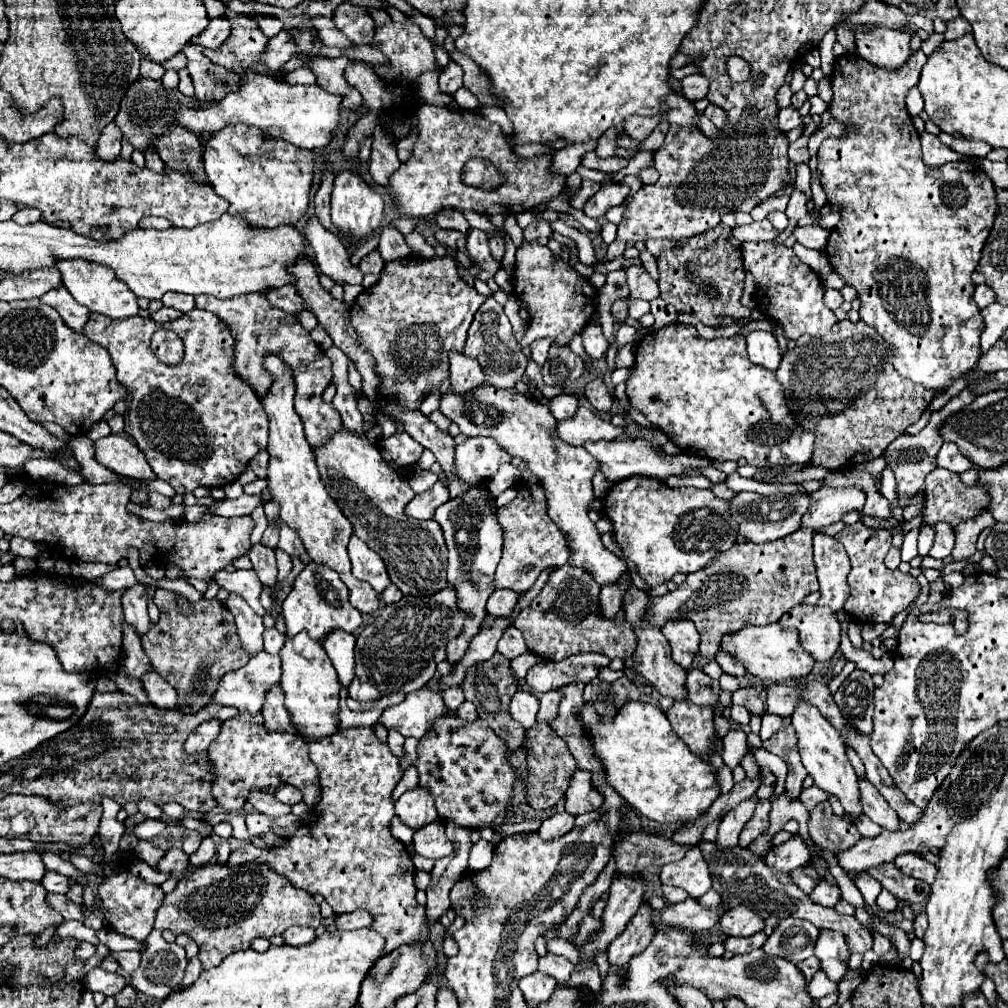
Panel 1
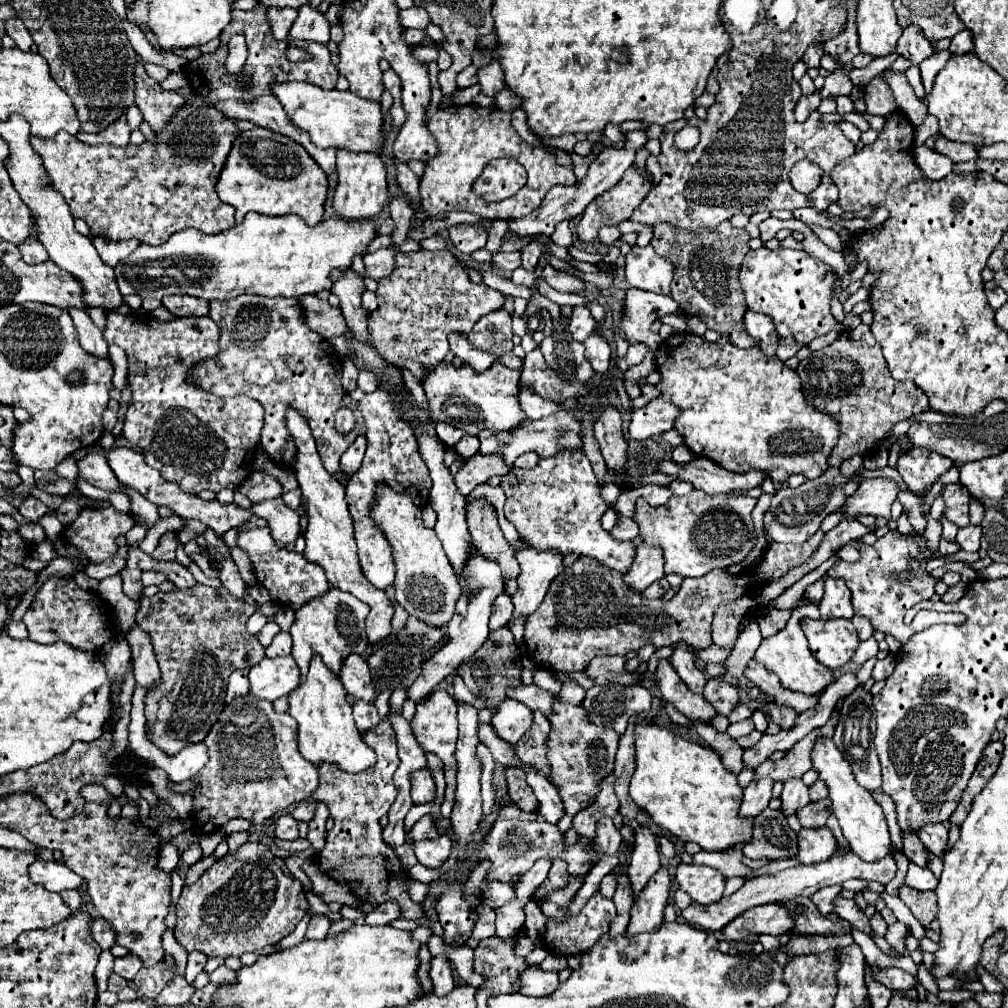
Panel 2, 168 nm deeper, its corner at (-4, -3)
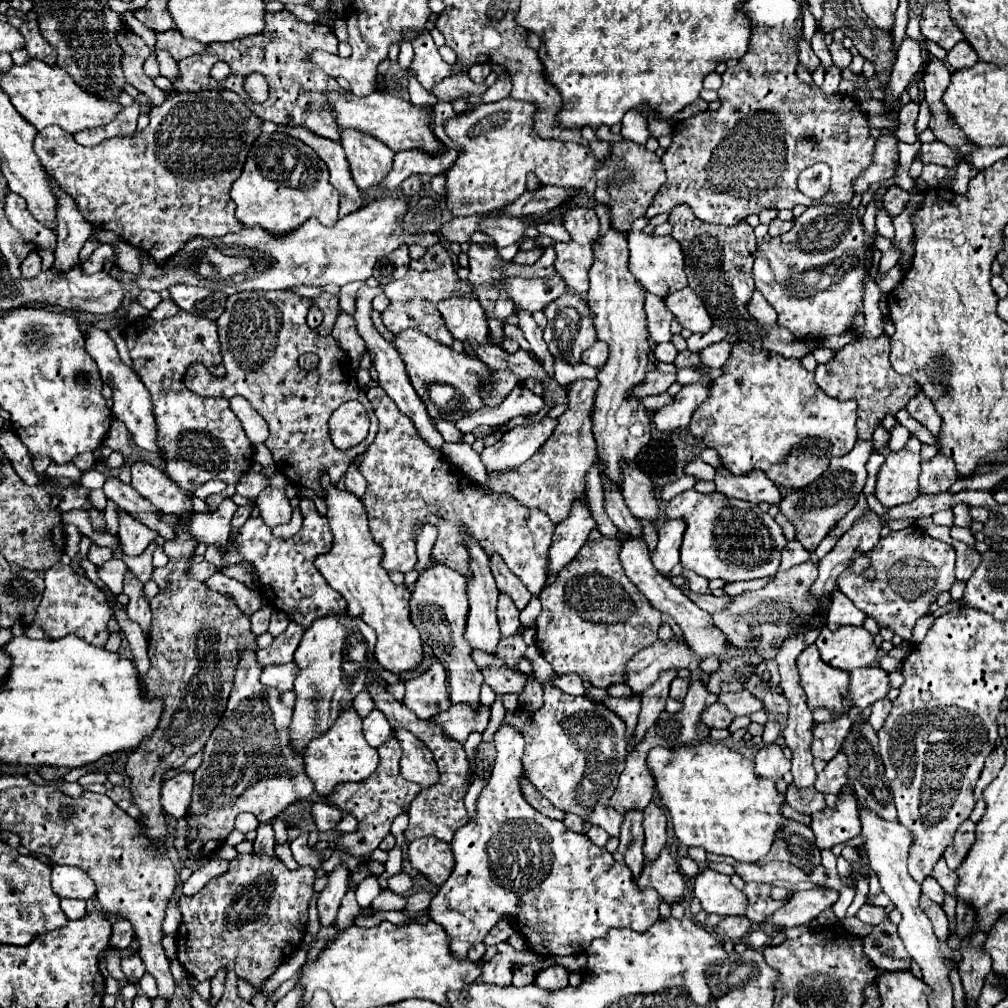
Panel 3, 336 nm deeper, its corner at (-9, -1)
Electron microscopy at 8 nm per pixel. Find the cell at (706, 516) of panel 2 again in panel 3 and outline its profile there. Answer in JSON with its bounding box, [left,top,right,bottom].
[666,488,788,582]

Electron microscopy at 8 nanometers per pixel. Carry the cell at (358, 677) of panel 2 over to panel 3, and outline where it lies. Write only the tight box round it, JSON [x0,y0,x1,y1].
[370,680,472,842]

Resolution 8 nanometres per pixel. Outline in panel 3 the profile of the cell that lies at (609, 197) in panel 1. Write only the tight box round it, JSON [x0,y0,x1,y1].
[596,140,666,232]

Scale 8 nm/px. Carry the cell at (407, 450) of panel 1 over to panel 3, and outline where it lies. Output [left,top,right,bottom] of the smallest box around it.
[358,386,556,594]

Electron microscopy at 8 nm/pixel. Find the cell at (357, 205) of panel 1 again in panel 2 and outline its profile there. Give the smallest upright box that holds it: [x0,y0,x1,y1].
[333,150,387,222]

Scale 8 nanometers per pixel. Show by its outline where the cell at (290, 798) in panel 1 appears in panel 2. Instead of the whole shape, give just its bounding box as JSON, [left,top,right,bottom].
[291,800,315,822]

